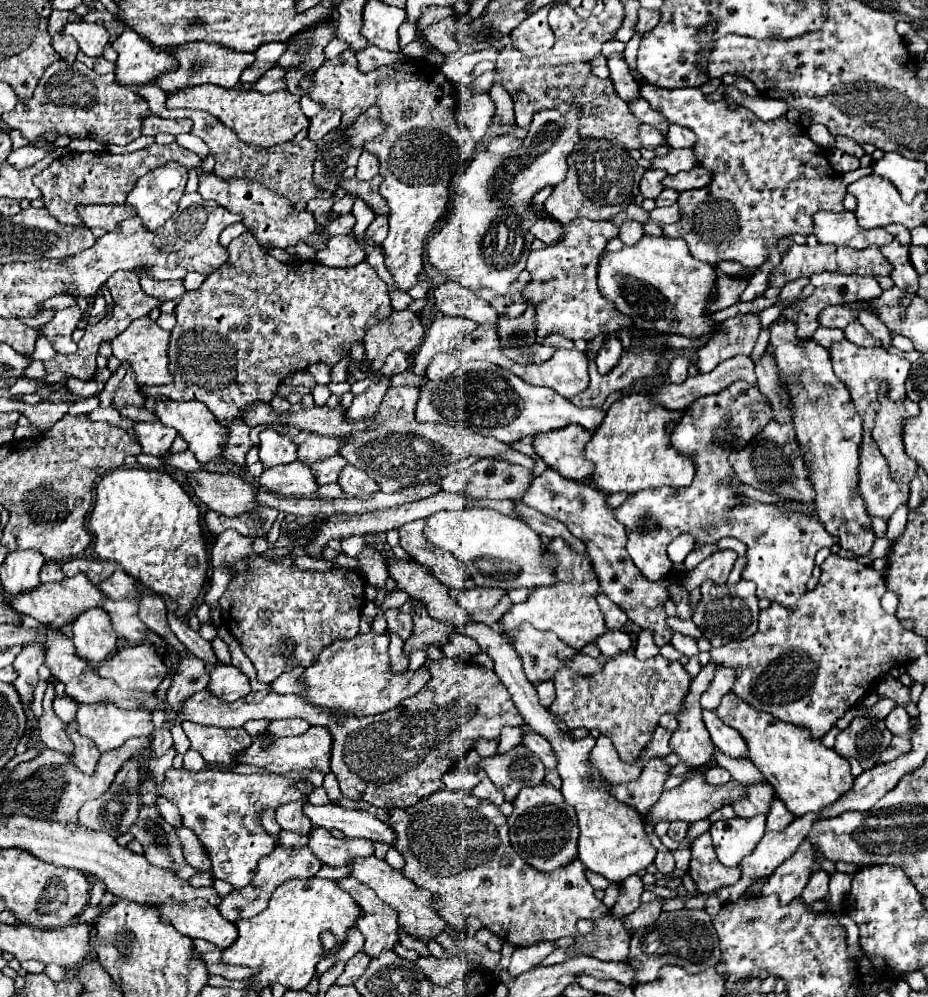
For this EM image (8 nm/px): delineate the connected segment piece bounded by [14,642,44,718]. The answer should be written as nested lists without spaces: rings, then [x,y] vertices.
[[[42,642],[24,646],[24,650],[14,660],[14,670],[18,672],[18,676],[14,680],[14,688],[20,694],[20,700],[24,704],[24,712],[28,714],[28,718],[34,718],[30,704],[32,704],[34,688],[38,684],[38,668],[42,666],[42,662],[44,662]]]

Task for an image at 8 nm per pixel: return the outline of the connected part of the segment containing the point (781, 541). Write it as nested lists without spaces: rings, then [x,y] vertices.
[[[732,382],[732,386],[720,390],[718,394],[704,396],[694,400],[688,408],[682,420],[676,424],[672,432],[672,446],[678,452],[688,452],[696,464],[696,476],[694,482],[688,488],[656,488],[656,490],[642,490],[636,492],[632,498],[628,498],[622,506],[614,508],[616,520],[620,520],[628,530],[628,542],[626,550],[636,564],[636,568],[648,578],[650,582],[664,580],[672,570],[672,560],[668,558],[668,544],[680,536],[680,534],[692,534],[696,538],[696,546],[704,544],[716,544],[724,536],[734,536],[740,542],[746,544],[746,566],[742,570],[742,580],[752,580],[756,584],[758,600],[766,598],[770,602],[778,602],[786,608],[794,608],[794,604],[800,600],[800,596],[806,592],[806,582],[812,576],[814,570],[814,556],[824,546],[834,546],[836,536],[828,534],[818,518],[812,518],[812,514],[788,510],[778,504],[762,504],[750,496],[736,494],[732,488],[732,476],[734,468],[728,462],[728,456],[732,450],[746,446],[752,438],[756,438],[762,428],[774,420],[774,410],[768,398],[758,390],[758,384],[752,386],[748,382]]]

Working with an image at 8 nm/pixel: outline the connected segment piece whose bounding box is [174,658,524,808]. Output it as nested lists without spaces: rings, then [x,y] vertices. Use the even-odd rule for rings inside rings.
[[[442,658],[440,662],[436,662],[436,660],[426,660],[426,668],[428,668],[428,672],[430,672],[432,678],[430,678],[430,682],[428,682],[416,696],[412,696],[412,698],[400,702],[398,708],[388,710],[388,712],[384,712],[384,714],[376,714],[376,716],[362,716],[362,718],[352,718],[352,716],[346,718],[346,716],[344,716],[344,718],[342,718],[342,716],[336,716],[336,712],[332,714],[332,710],[328,710],[328,708],[316,708],[316,706],[310,706],[308,702],[304,702],[304,700],[302,700],[300,696],[296,696],[296,694],[276,694],[276,692],[272,692],[272,690],[250,692],[248,696],[238,698],[236,702],[224,702],[224,700],[212,696],[208,690],[200,690],[200,692],[192,694],[192,698],[188,698],[188,702],[184,702],[184,706],[176,712],[176,720],[174,720],[174,724],[180,724],[182,720],[188,720],[188,722],[208,724],[208,726],[240,728],[240,726],[244,726],[248,720],[302,718],[302,720],[306,720],[308,724],[324,726],[324,728],[330,730],[330,734],[332,734],[332,758],[330,758],[330,768],[332,768],[332,772],[334,772],[338,784],[340,784],[340,790],[342,790],[342,794],[344,794],[346,798],[352,798],[352,800],[364,800],[364,802],[370,802],[370,804],[374,804],[374,806],[378,806],[378,808],[408,808],[408,806],[414,806],[414,804],[416,804],[418,800],[422,800],[424,796],[442,790],[442,788],[444,788],[444,784],[442,784],[442,776],[444,776],[448,770],[452,770],[452,766],[456,768],[456,762],[462,762],[462,760],[466,758],[466,754],[468,754],[470,750],[474,750],[474,744],[476,744],[480,738],[496,740],[496,738],[500,736],[500,730],[502,730],[504,726],[522,726],[522,724],[524,724],[524,720],[520,718],[520,712],[516,710],[516,706],[514,706],[514,702],[512,702],[508,690],[504,688],[504,684],[500,682],[500,678],[496,678],[496,672],[494,672],[494,670],[486,670],[486,668],[482,668],[482,666],[478,666],[478,664],[470,662],[470,660],[464,660],[464,658]]]

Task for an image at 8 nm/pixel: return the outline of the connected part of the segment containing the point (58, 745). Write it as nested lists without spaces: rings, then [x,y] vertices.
[[[48,684],[46,694],[44,694],[44,714],[38,720],[38,728],[40,728],[40,740],[50,748],[50,750],[58,750],[66,756],[72,756],[72,742],[66,734],[66,724],[54,714],[52,710],[52,700],[54,700],[54,684]]]

